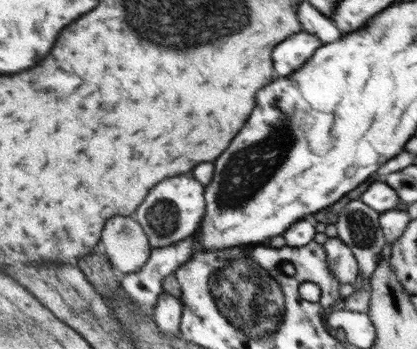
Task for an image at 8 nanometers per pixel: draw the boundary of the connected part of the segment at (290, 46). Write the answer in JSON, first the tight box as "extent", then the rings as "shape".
{"extent":[273,30,323,77],"shape":[[[305,30],[293,34],[291,39],[287,38],[281,47],[277,47],[277,51],[273,51],[273,59],[277,59],[277,77],[285,77],[299,70],[322,45],[323,40],[319,36],[312,32],[305,33]]]}

